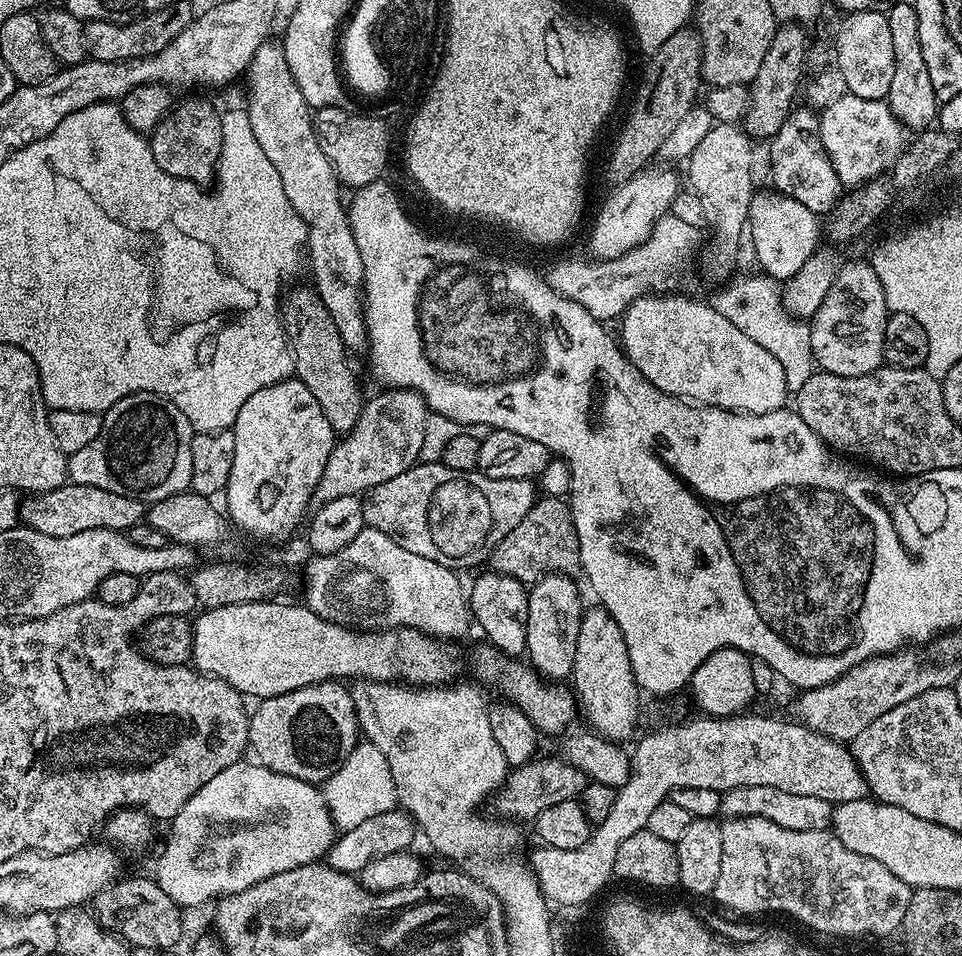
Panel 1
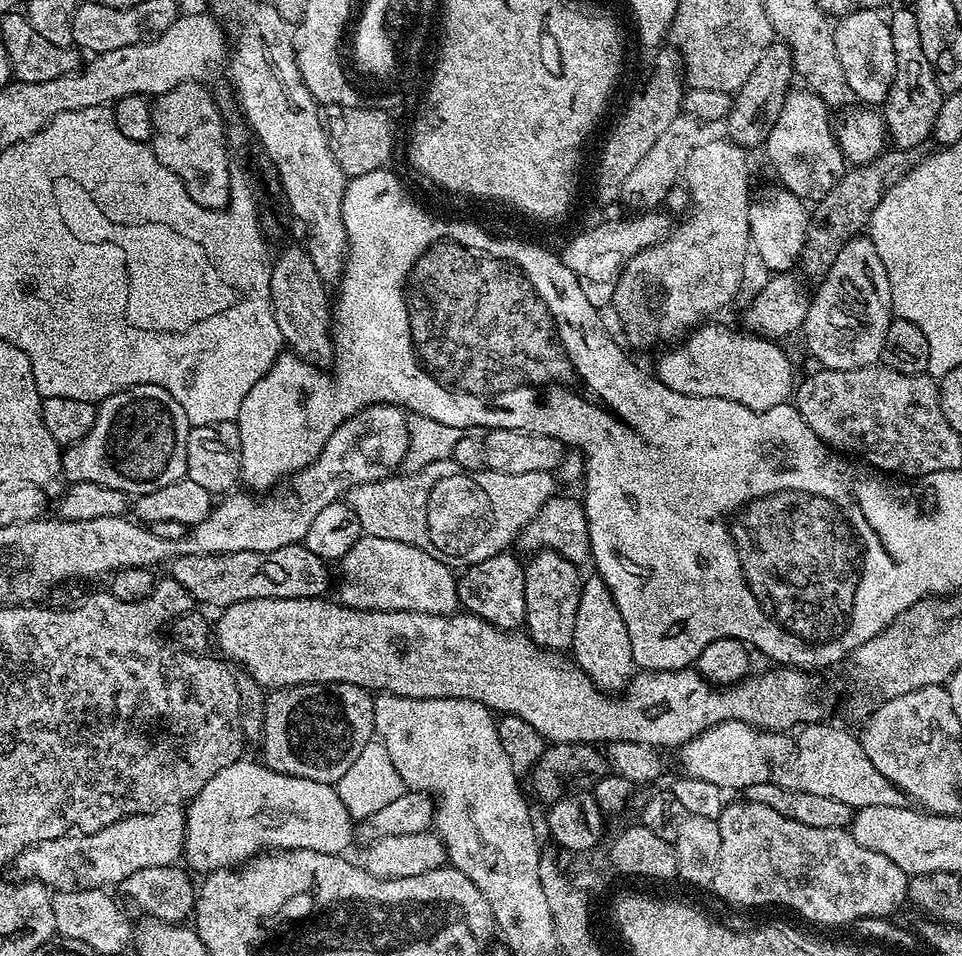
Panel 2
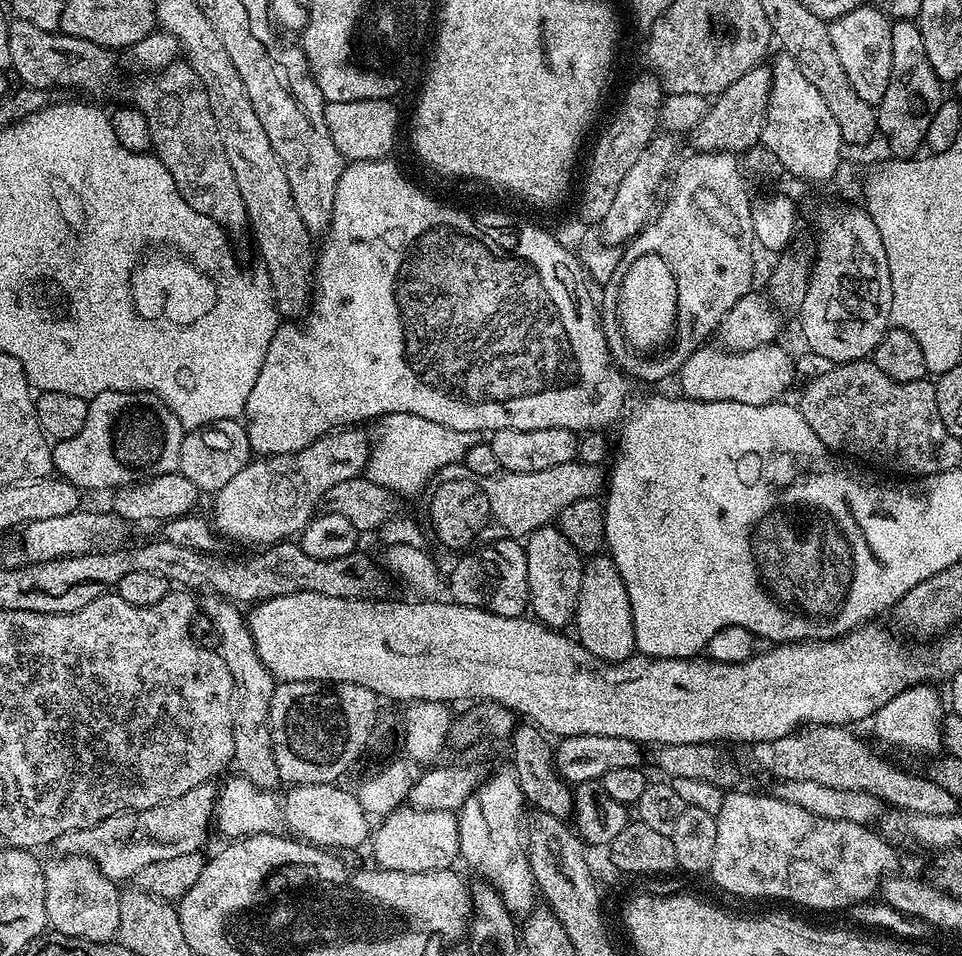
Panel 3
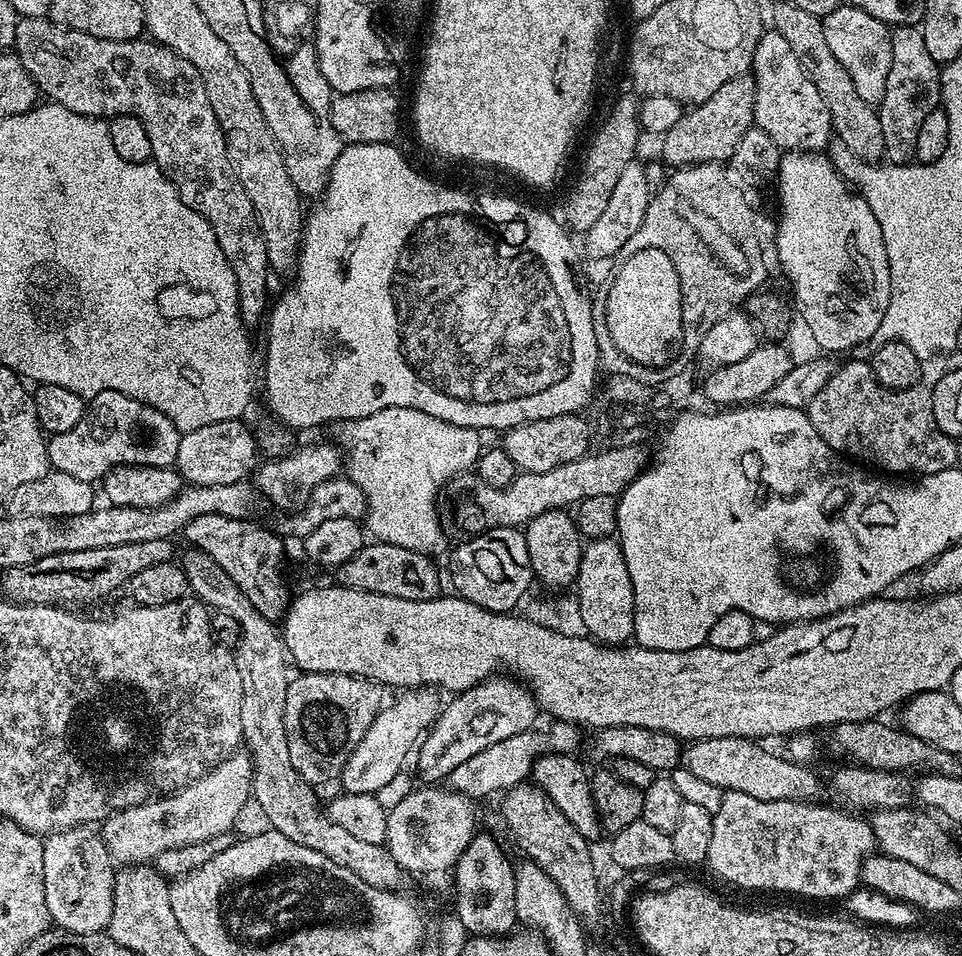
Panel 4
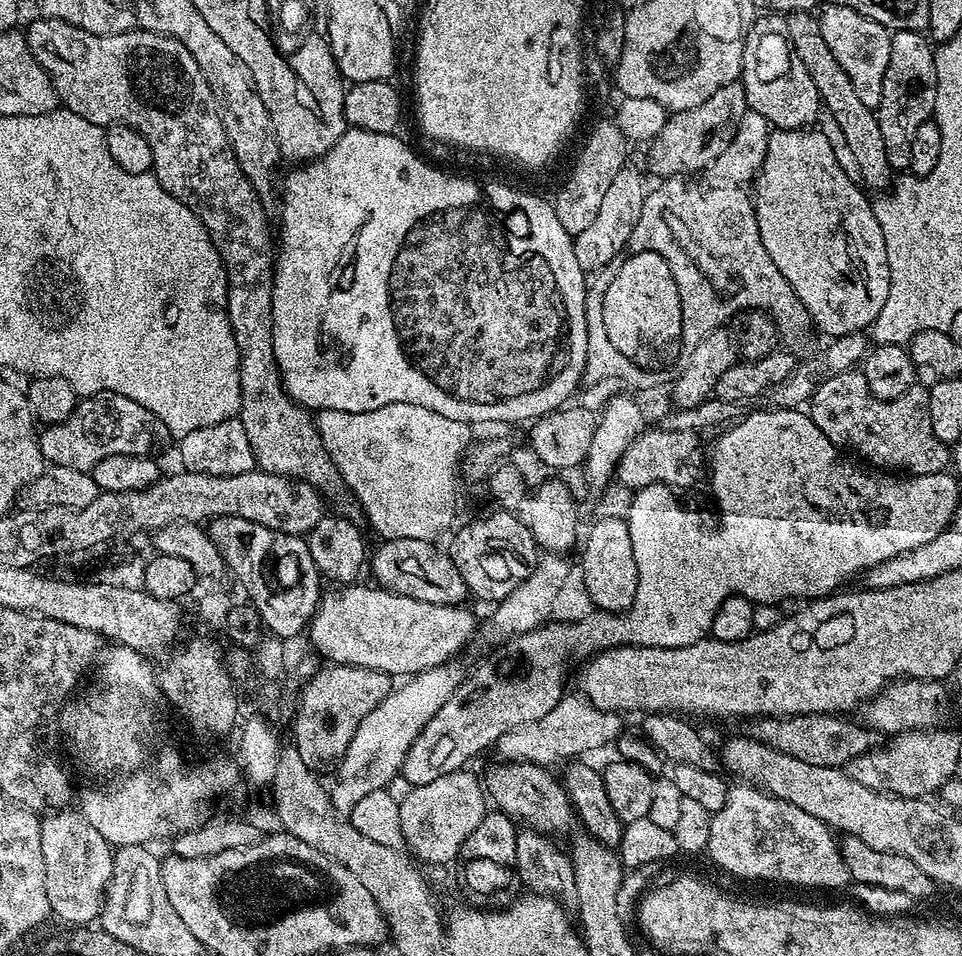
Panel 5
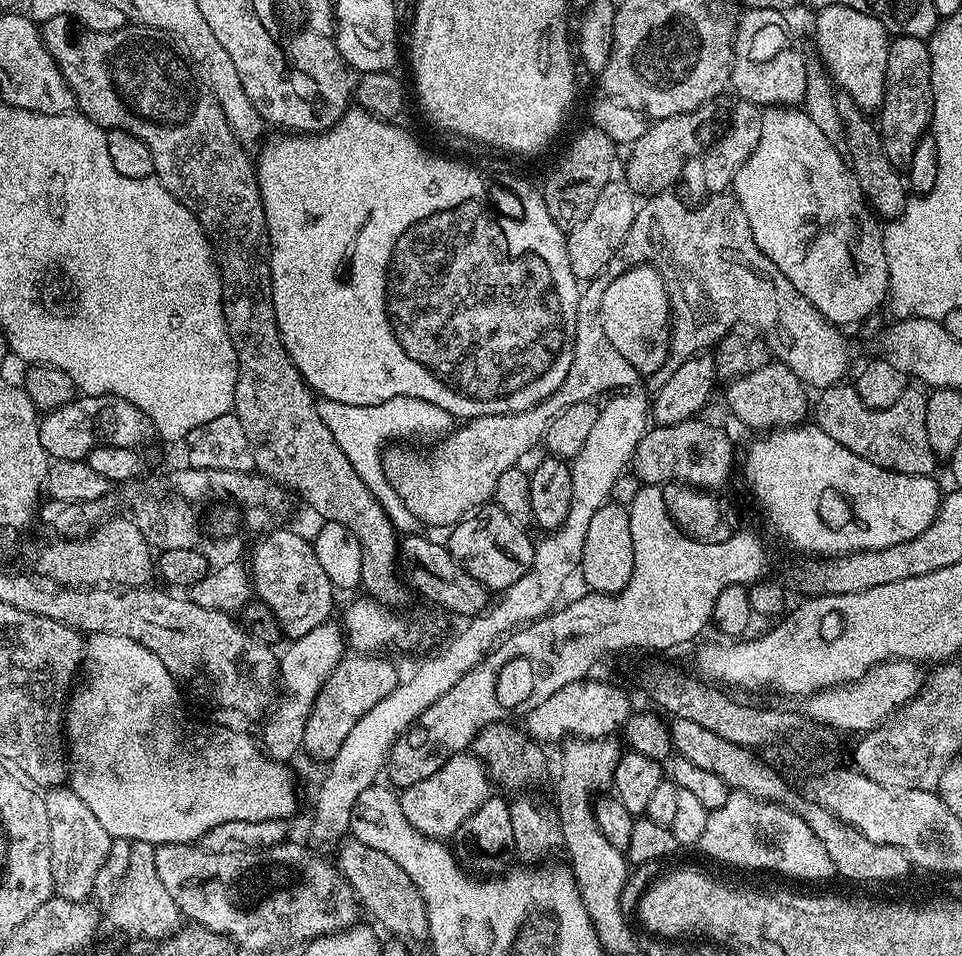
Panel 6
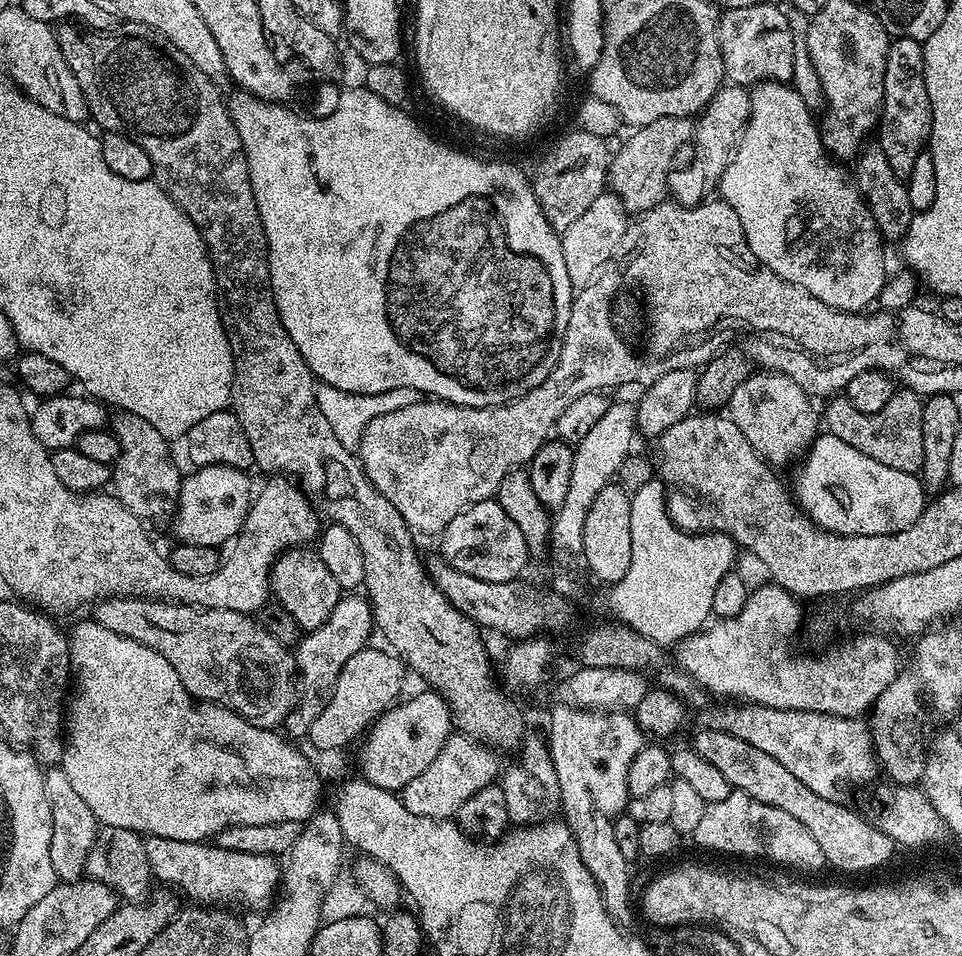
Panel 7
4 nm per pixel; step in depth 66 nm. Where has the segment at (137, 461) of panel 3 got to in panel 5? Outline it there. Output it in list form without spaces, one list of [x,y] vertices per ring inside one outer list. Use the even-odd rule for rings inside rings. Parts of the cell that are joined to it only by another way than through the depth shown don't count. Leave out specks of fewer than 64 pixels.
[[[99,392],[97,396],[83,397],[76,409],[57,424],[47,425],[39,433],[40,449],[49,465],[74,466],[74,470],[91,472],[92,468],[111,455],[153,455],[163,440],[169,439],[166,426],[146,406],[138,406],[134,398],[113,392]]]

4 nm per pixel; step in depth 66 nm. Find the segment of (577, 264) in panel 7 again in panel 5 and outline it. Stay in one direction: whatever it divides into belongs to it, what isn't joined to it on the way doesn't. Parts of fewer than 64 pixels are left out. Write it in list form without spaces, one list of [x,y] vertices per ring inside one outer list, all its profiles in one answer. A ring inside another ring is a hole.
[[[625,166],[614,174],[614,182],[606,189],[602,198],[602,206],[598,210],[598,218],[582,234],[574,237],[574,258],[578,258],[578,266],[586,274],[596,274],[599,268],[604,268],[620,251],[628,248],[628,239],[642,214],[642,202],[646,195],[644,180],[640,172],[631,166]]]

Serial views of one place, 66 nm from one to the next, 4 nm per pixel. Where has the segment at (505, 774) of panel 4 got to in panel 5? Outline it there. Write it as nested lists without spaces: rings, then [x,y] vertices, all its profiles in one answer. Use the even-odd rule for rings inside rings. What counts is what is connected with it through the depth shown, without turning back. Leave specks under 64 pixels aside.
[[[565,695],[554,706],[554,710],[542,714],[542,718],[504,732],[494,745],[494,752],[500,755],[497,757],[504,762],[552,766],[555,760],[571,762],[587,757],[587,752],[596,752],[607,744],[609,747],[622,732],[621,717],[615,712],[604,712],[601,708],[595,708],[583,695],[575,695]]]

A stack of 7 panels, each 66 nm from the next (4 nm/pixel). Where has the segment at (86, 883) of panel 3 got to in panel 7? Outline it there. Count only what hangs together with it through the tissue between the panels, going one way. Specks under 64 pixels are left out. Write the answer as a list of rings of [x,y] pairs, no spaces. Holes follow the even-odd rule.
[[[49,767],[45,771],[43,785],[51,814],[50,862],[53,863],[59,881],[75,883],[85,873],[89,850],[96,843],[98,821],[96,815],[90,810],[90,806],[74,790],[63,767]]]

